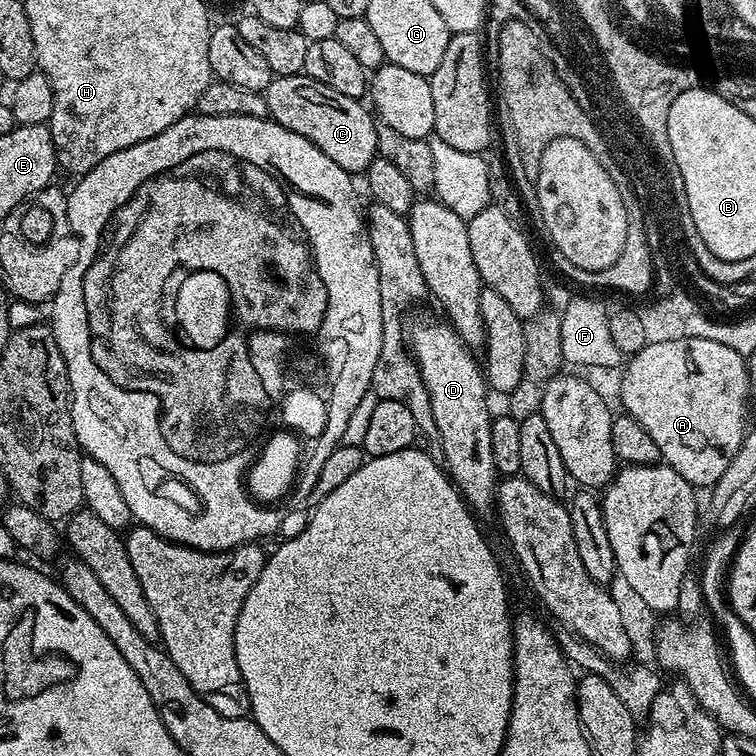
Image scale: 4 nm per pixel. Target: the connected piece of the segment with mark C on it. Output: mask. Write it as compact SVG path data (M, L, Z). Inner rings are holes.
M303 74L273 76L263 93L271 119L318 146L318 150L322 150L330 162L342 166L342 170L349 174L364 174L377 159L377 121L367 107L363 108L365 105L361 101L346 98L346 94L338 94L338 90L330 90L330 86L322 86L322 82L314 82L314 78Z

